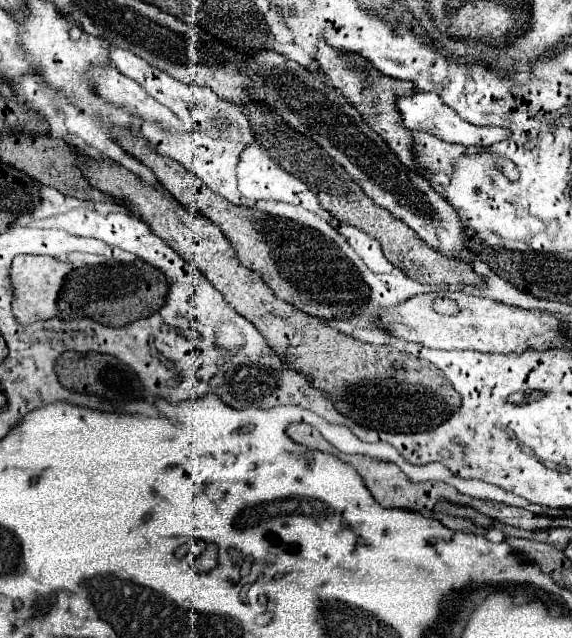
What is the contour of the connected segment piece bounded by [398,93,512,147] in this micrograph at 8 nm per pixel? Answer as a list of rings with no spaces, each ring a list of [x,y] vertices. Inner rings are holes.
[[[414,93],[414,97],[400,97],[398,109],[402,113],[402,123],[410,131],[428,131],[444,141],[460,143],[466,147],[490,147],[494,143],[500,143],[512,135],[510,129],[504,127],[478,127],[468,121],[464,121],[452,107],[444,105],[444,101],[436,93]]]

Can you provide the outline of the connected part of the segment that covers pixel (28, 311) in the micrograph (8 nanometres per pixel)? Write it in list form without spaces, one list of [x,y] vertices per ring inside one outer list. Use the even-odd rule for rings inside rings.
[[[18,255],[10,267],[10,283],[14,287],[12,311],[20,325],[30,325],[36,321],[52,319],[56,315],[56,297],[64,275],[70,271],[68,263],[56,261],[48,255]]]

